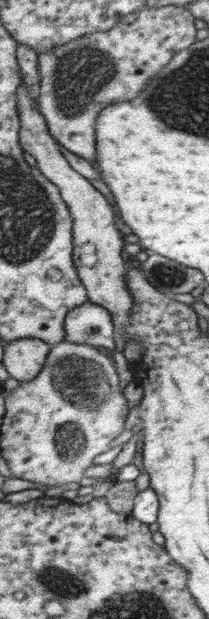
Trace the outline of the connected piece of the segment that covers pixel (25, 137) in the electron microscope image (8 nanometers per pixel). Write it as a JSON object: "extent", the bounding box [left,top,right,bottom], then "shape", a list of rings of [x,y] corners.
{"extent":[17,76,133,351],"shape":[[[19,76],[21,86],[17,89],[17,110],[19,110],[20,145],[23,151],[35,157],[36,168],[51,183],[57,186],[62,199],[68,206],[72,216],[72,257],[76,269],[86,288],[89,302],[98,304],[109,311],[113,320],[113,337],[115,338],[115,351],[124,351],[126,338],[124,328],[131,324],[130,310],[133,306],[132,294],[126,285],[126,266],[121,257],[121,250],[126,245],[121,238],[121,232],[115,228],[115,212],[105,196],[96,190],[81,174],[71,168],[63,152],[53,136],[50,135],[45,117],[39,112],[36,93],[31,93],[23,76]]]}

